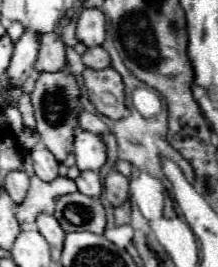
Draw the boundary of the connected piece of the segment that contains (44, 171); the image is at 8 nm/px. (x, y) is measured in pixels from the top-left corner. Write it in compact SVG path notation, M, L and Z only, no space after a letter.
M38 144L30 152L30 156L34 160L34 172L36 172L36 176L40 176L42 180L54 180L58 176L58 160L42 144Z

